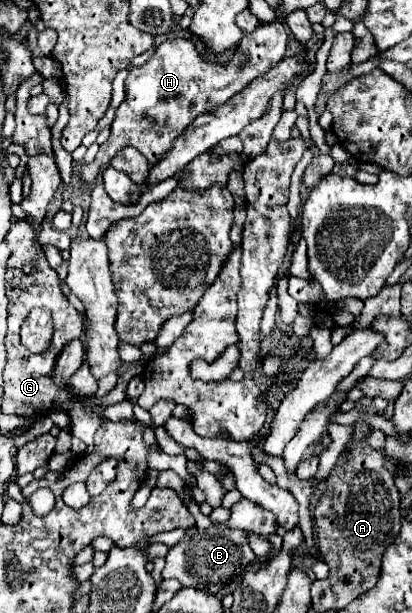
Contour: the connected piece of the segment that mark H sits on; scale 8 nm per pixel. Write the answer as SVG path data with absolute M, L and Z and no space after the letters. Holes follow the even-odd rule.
M283 22L261 24L253 34L243 36L237 52L233 52L231 62L225 66L203 60L197 54L195 44L187 38L165 40L143 66L129 70L129 76L125 80L125 100L117 108L115 120L111 124L111 136L107 138L107 142L99 146L95 160L81 168L79 188L83 192L91 192L101 170L125 146L137 148L149 160L151 166L159 162L165 156L165 152L171 148L173 140L199 114L211 112L213 108L225 104L231 96L241 92L247 86L247 82L251 82L259 74L265 74L277 62L281 62L287 50L287 38L289 34ZM249 54L251 54L251 62L247 60L245 64L241 58Z

